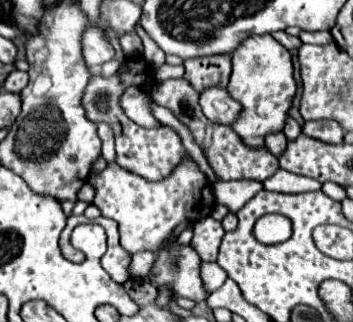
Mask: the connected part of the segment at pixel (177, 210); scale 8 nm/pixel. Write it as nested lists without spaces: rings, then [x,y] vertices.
[[[187,155],[169,173],[169,177],[161,181],[147,181],[137,173],[109,163],[101,173],[93,175],[89,183],[97,191],[97,201],[93,199],[93,205],[99,207],[103,217],[117,221],[121,247],[131,255],[139,251],[153,251],[157,255],[153,269],[144,278],[147,282],[153,283],[155,287],[169,287],[173,291],[173,297],[187,297],[193,301],[205,301],[209,297],[201,281],[201,257],[197,255],[197,251],[191,245],[179,245],[175,239],[171,241],[175,227],[185,221],[195,223],[207,217],[215,205],[211,183],[201,173],[191,155]]]

